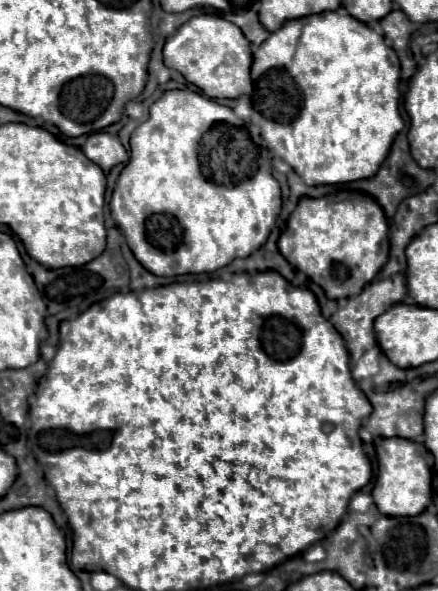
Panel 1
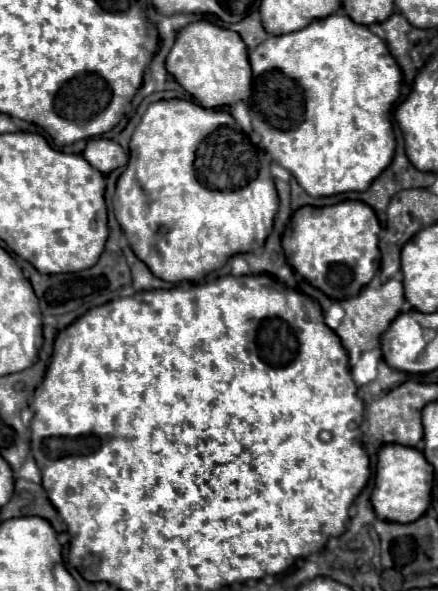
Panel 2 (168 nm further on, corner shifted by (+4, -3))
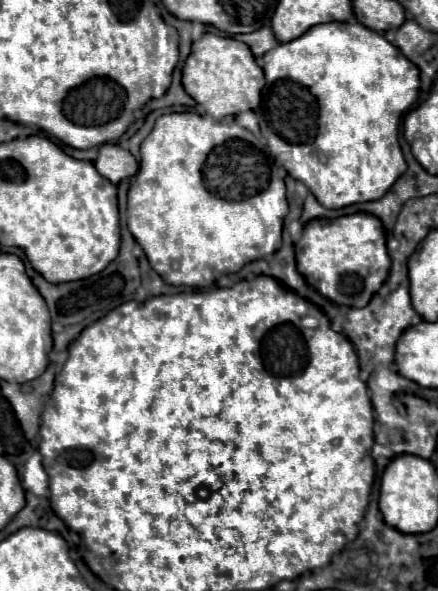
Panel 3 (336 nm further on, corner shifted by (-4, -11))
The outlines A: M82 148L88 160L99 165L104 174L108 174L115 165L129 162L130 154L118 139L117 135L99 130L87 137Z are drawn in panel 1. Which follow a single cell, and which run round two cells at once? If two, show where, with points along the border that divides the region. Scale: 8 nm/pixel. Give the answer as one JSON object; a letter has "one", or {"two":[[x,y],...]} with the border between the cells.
{"A":"one"}

